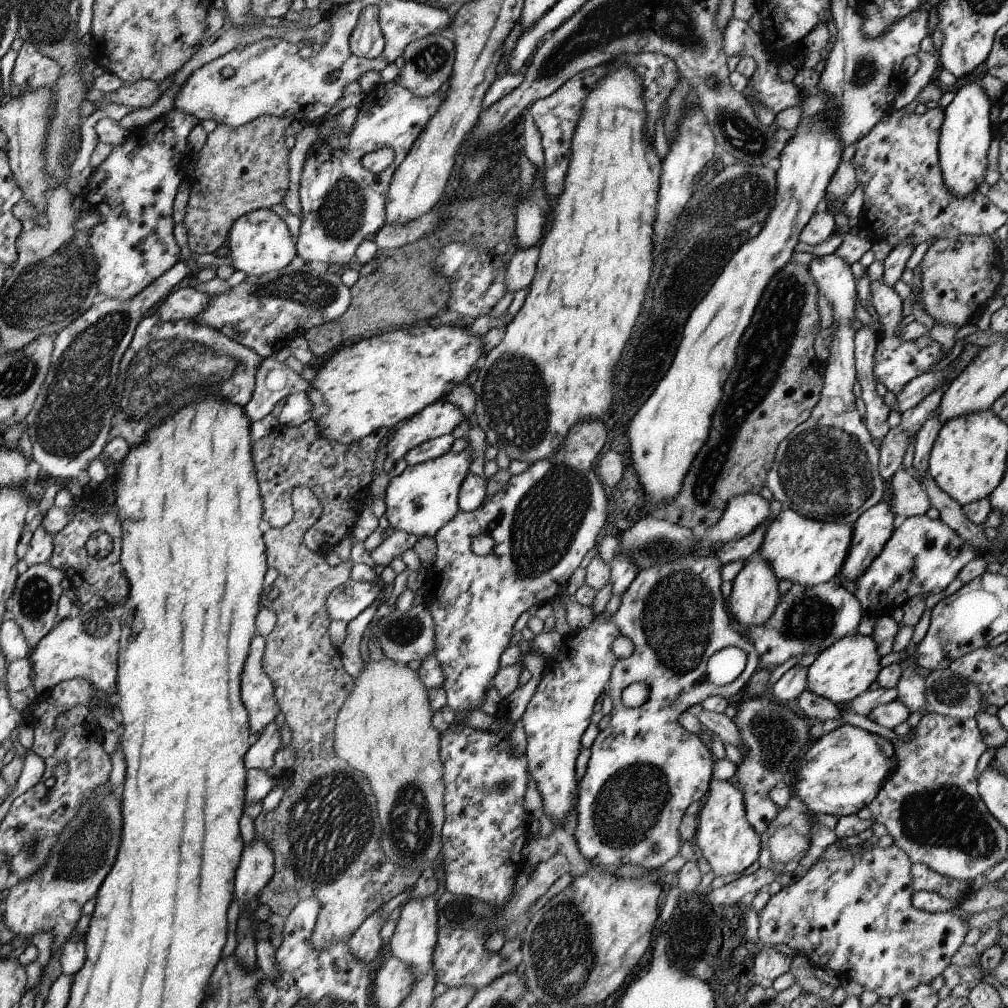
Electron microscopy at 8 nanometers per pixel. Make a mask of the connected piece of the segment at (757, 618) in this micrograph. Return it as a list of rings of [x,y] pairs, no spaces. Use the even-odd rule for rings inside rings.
[[[757,551],[746,560],[742,571],[736,576],[731,596],[728,598],[730,614],[736,626],[745,631],[748,626],[764,624],[772,614],[775,614],[776,606],[781,598],[778,588],[779,581],[775,578],[774,572]]]

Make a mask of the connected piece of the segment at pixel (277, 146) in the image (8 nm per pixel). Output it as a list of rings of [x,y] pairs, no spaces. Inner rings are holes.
[[[262,116],[240,128],[218,125],[208,134],[206,144],[199,152],[193,173],[195,182],[183,221],[192,253],[214,252],[224,244],[231,234],[230,228],[242,216],[256,208],[270,209],[284,202],[290,182],[288,148],[284,146],[284,132],[288,126],[290,118],[286,116]]]

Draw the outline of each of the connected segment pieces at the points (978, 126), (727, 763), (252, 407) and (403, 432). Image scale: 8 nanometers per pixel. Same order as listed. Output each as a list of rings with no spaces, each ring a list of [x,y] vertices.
[[[980,70],[974,76],[960,82],[955,89],[955,99],[943,109],[945,118],[939,138],[939,160],[942,178],[956,198],[964,198],[978,191],[978,186],[988,168],[988,151],[996,126],[990,121],[990,110],[994,102],[987,97],[980,81],[986,74]]]
[[[728,758],[714,762],[708,798],[700,810],[698,828],[693,841],[698,857],[703,857],[709,862],[716,877],[744,872],[758,861],[761,850],[761,836],[756,834],[756,830],[750,826],[746,818],[743,792],[740,792],[736,785],[728,783],[728,778],[734,776],[736,770],[737,766]]]
[[[267,357],[258,366],[257,385],[254,388],[253,399],[246,410],[246,418],[257,422],[271,414],[282,398],[299,392],[308,392],[309,382],[296,374],[285,363]]]
[[[438,401],[430,406],[426,406],[419,414],[416,414],[414,417],[410,418],[408,422],[404,422],[400,428],[396,428],[394,436],[390,438],[390,442],[387,442],[386,448],[386,458],[384,458],[383,470],[389,479],[394,478],[394,476],[399,476],[407,468],[406,452],[420,444],[424,444],[428,440],[439,438],[443,435],[453,434],[456,430],[456,426],[462,424],[466,418],[462,414],[458,406],[450,404],[447,401]]]

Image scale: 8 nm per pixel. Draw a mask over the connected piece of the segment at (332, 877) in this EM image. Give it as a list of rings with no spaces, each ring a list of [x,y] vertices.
[[[298,486],[292,494],[293,522],[282,529],[268,528],[265,535],[266,554],[269,554],[270,568],[278,570],[278,577],[268,591],[278,590],[278,598],[270,602],[263,596],[262,607],[277,614],[274,630],[268,634],[265,646],[265,672],[273,680],[278,704],[286,718],[286,726],[292,732],[292,747],[297,752],[296,764],[286,772],[292,784],[286,788],[280,804],[272,812],[262,811],[256,818],[255,836],[264,840],[275,858],[274,876],[258,894],[258,902],[270,906],[270,917],[264,924],[272,928],[269,942],[275,950],[282,946],[286,918],[294,906],[304,898],[316,896],[321,903],[321,914],[317,920],[312,937],[314,950],[324,950],[332,942],[349,942],[352,934],[361,929],[362,924],[382,904],[389,902],[402,891],[406,880],[402,874],[404,868],[394,860],[388,860],[382,854],[382,826],[376,810],[376,796],[372,792],[366,776],[349,766],[343,759],[335,756],[335,723],[338,712],[354,688],[354,679],[344,670],[339,650],[332,644],[328,627],[331,620],[327,614],[328,594],[350,579],[353,562],[329,566],[322,554],[309,550],[305,546],[304,534],[321,518],[322,504],[312,494],[310,488]]]

